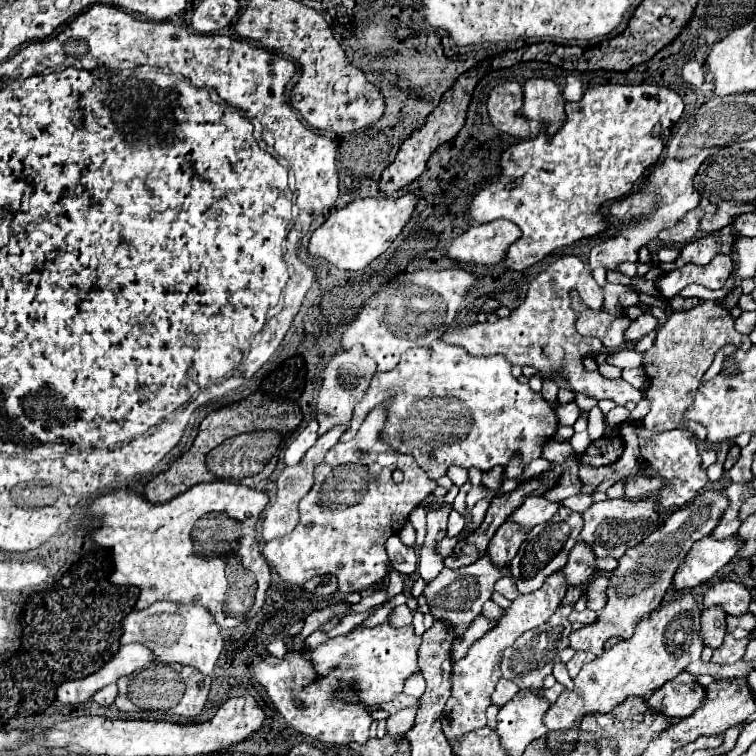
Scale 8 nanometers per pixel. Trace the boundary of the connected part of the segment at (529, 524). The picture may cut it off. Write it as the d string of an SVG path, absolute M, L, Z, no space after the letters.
M531 495L531 497L525 499L525 503L519 509L515 509L511 519L515 523L519 523L523 529L529 531L529 529L533 529L539 523L549 521L559 511L559 507L561 507L559 503L553 503L553 501L545 499L545 497Z

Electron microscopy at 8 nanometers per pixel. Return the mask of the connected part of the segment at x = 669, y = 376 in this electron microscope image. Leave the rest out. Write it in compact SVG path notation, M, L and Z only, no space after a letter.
M703 301L701 305L681 311L681 313L671 313L669 319L655 329L657 337L653 347L643 355L643 369L645 375L649 377L649 389L645 389L645 397L649 399L649 413L643 419L643 425L651 431L663 431L663 429L675 429L675 427L687 427L691 429L699 441L705 441L705 429L695 423L687 421L683 417L683 411L693 403L699 381L707 367L713 363L715 353L731 343L737 349L747 351L753 343L749 341L747 335L741 335L733 327L733 319L727 309L721 307L721 301Z

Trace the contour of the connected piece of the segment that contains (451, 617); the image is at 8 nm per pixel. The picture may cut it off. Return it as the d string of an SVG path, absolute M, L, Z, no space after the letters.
M489 555L479 557L479 561L475 561L473 565L467 565L465 569L443 569L435 581L431 581L425 587L425 597L427 603L431 605L431 615L435 619L447 619L453 625L453 633L455 637L463 637L463 633L469 629L469 625L481 615L481 607L483 603L491 597L493 593L493 585L499 577L507 577L511 575L511 565L503 565L497 567Z

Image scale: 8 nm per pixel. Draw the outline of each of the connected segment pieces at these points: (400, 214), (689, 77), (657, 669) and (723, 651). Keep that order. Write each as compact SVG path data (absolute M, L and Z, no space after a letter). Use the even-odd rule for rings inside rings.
M407 193L397 199L351 201L347 207L331 213L327 221L313 231L307 253L329 261L337 269L345 269L345 271L363 269L391 245L391 241L399 235L403 225L407 225L407 221L411 219L413 207L415 207L413 193Z
M689 61L689 63L685 63L681 75L683 75L683 79L685 79L689 85L695 85L695 87L699 87L699 85L705 81L703 67L701 67L697 61Z
M687 589L681 591L669 603L663 603L659 609L643 617L635 625L635 633L631 639L613 645L603 651L601 657L581 667L579 675L573 679L575 689L565 689L555 705L545 715L545 725L549 729L567 729L573 727L585 713L607 713L615 705L619 705L629 695L647 695L659 689L663 683L671 681L681 671L689 671L691 675L709 673L715 667L701 661L703 637L701 637L701 611L703 605L697 603L695 595ZM671 619L671 621L667 621ZM679 637L679 639L677 639Z
M753 632L749 633L745 639L733 639L731 635L725 635L725 641L721 643L721 647L715 649L711 661L713 661L713 663L721 663L721 665L739 661L739 659L743 657L743 653L745 653L747 643L749 643L752 638Z

